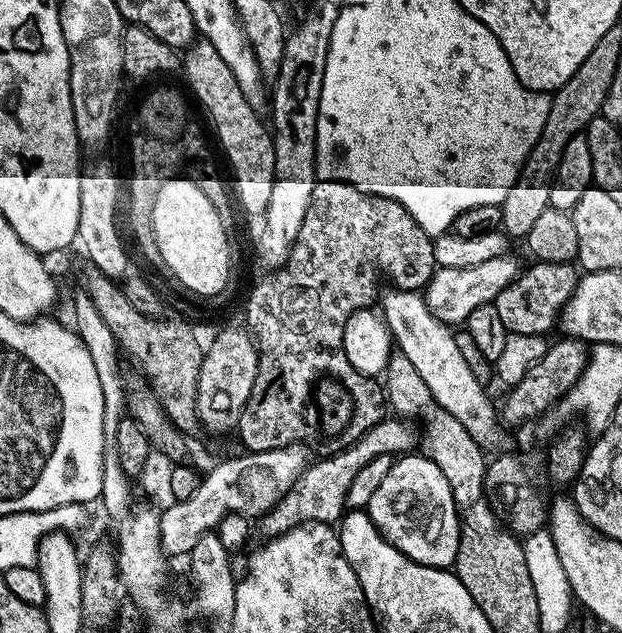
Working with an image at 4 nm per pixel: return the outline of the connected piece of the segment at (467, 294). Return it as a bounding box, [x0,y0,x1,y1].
[422,253,521,325]

